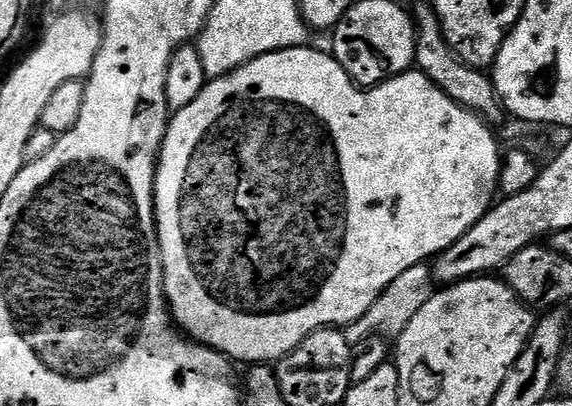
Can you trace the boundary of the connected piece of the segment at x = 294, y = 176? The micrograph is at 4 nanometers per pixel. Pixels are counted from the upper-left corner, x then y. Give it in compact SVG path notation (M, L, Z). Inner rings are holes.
M296 46L293 50L277 50L275 54L265 54L248 64L244 64L238 70L225 74L223 78L215 78L207 81L206 87L188 104L188 108L180 108L173 111L172 117L166 128L162 152L158 155L158 171L154 181L154 218L158 221L158 239L160 240L160 252L162 253L162 267L164 268L164 288L166 289L166 301L170 303L170 317L174 319L179 331L183 335L189 336L193 341L209 346L211 350L217 350L220 354L225 354L231 360L246 362L245 364L274 364L278 359L286 354L292 353L308 335L314 334L317 330L327 328L345 328L350 323L360 320L372 304L400 276L400 272L408 272L408 268L421 266L427 260L433 260L439 254L443 254L449 246L456 244L460 236L464 236L469 230L485 216L490 207L495 205L496 197L499 193L498 181L502 171L503 147L498 147L498 138L493 134L491 123L487 122L481 114L474 114L471 110L466 110L460 104L456 104L428 76L424 76L416 68L411 68L404 74L397 74L395 78L389 78L387 82L380 82L376 86L369 88L359 88L354 79L346 73L333 56L329 53L321 54L318 50L310 50L306 46Z

